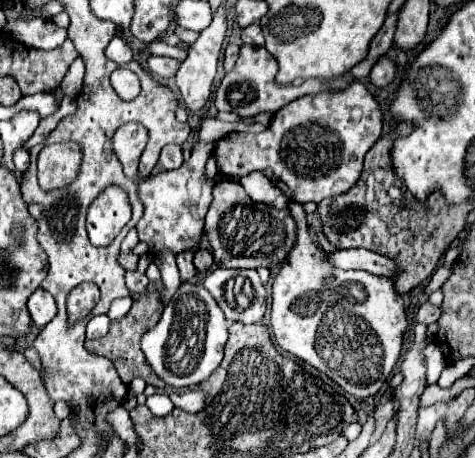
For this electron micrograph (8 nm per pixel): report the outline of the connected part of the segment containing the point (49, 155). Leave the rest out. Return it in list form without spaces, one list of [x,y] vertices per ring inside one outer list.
[[[75,141],[45,145],[39,153],[39,185],[45,191],[69,187],[81,169],[81,145]]]

